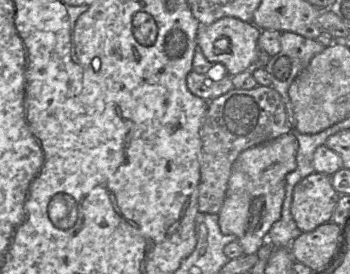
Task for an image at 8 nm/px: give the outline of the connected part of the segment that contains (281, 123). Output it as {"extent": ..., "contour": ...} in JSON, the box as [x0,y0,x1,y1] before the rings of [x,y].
{"extent":[198,87,291,214],"contour":[[[272,87],[233,88],[211,100],[201,127],[198,212],[218,214],[226,196],[232,165],[242,151],[291,131],[282,97]]]}

